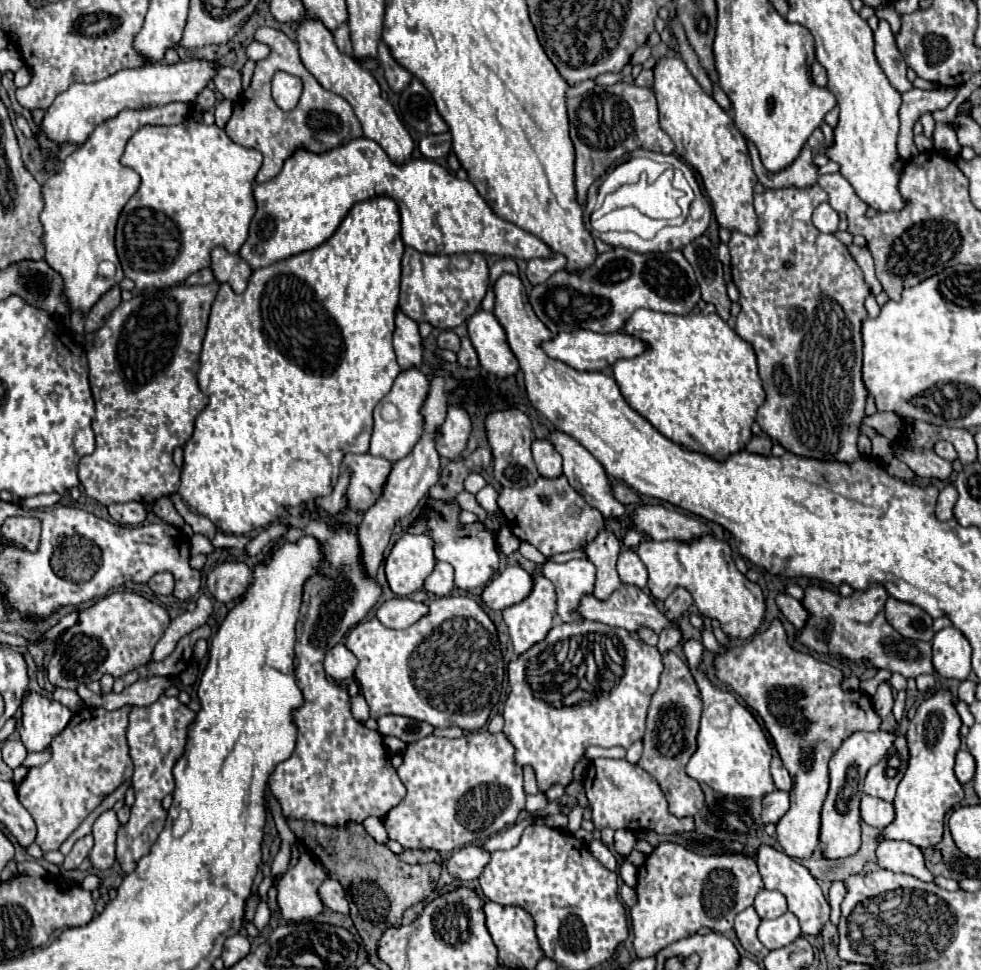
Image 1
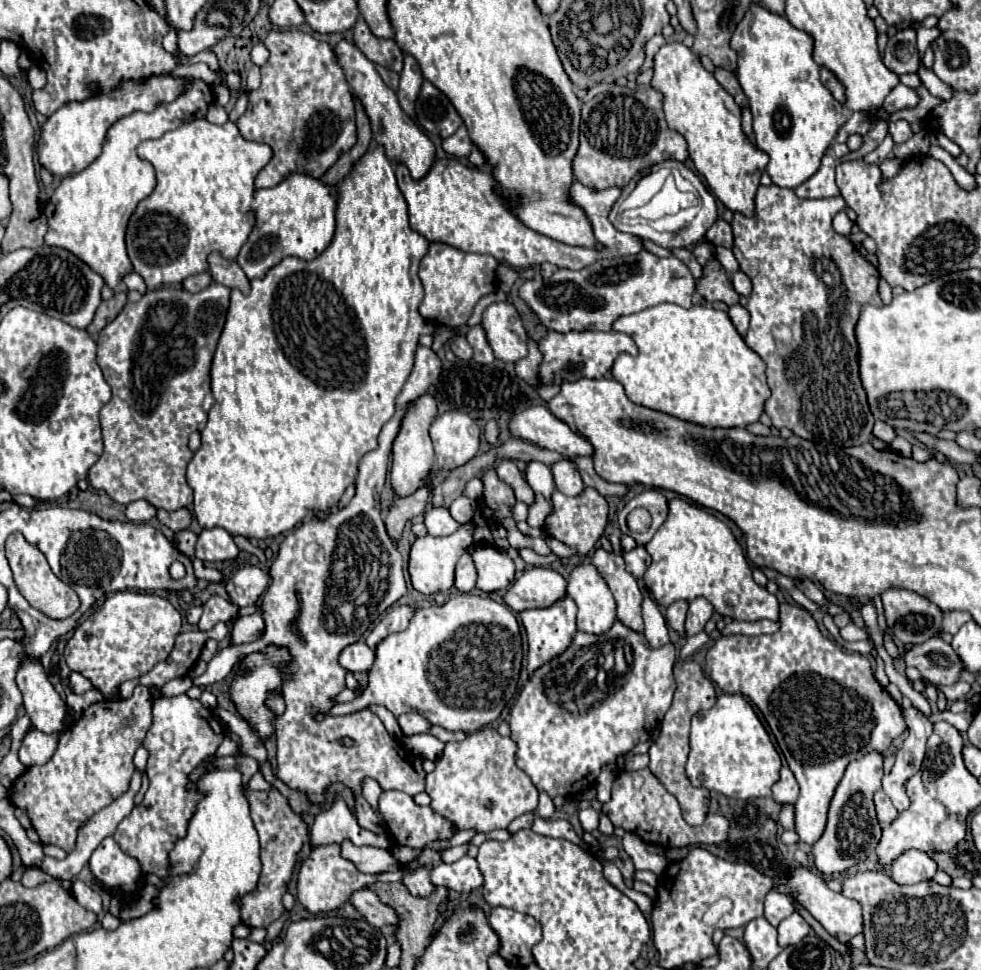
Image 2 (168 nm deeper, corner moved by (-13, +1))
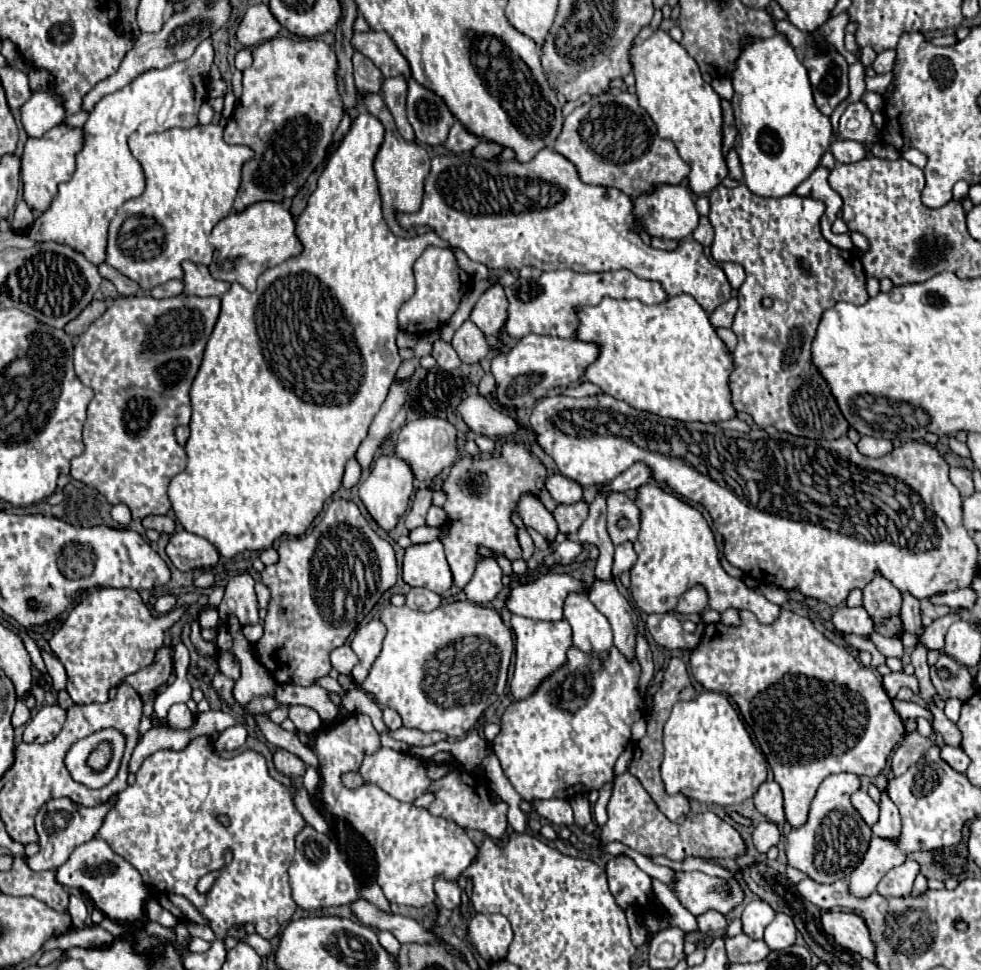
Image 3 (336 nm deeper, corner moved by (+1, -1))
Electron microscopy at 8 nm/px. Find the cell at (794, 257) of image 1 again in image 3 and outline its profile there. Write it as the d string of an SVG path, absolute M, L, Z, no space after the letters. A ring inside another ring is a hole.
M741 183L737 187L717 185L717 189L709 193L709 203L709 221L715 229L711 257L717 263L739 263L747 273L745 283L739 287L739 311L733 321L733 331L739 341L737 349L731 355L735 367L729 375L733 407L737 411L749 413L753 421L763 429L773 425L775 429L809 439L843 437L849 429L849 423L841 415L837 401L827 387L827 381L811 363L811 341L825 309L833 307L839 301L863 305L869 299L865 291L865 269L857 259L857 253L837 249L821 235L819 219L825 213L823 201L799 197L795 193L781 199L765 199L749 193L749 189L745 189L745 185ZM763 297L773 299L773 305L769 309L761 305Z

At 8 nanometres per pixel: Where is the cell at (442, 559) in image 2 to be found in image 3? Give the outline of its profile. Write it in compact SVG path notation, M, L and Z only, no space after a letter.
M441 541L411 545L405 549L403 579L411 587L425 587L439 595L453 587L453 575Z

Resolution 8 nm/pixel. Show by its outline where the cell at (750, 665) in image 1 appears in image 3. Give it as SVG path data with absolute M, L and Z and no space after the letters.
M783 609L771 625L759 623L749 611L741 611L739 617L741 623L737 627L723 623L705 625L701 643L691 653L691 673L705 689L733 697L743 719L751 723L775 781L783 789L787 821L791 827L801 827L807 821L809 803L827 775L855 773L859 777L877 777L897 743L905 737L905 727L875 671L861 665L845 647L829 641L815 629L811 619L789 609Z

